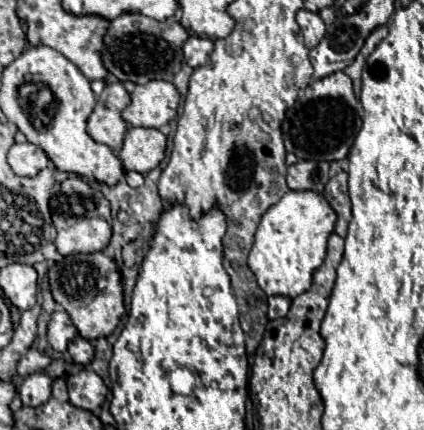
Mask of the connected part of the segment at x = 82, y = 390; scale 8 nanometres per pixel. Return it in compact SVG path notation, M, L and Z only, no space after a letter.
M80 369L78 373L68 375L66 385L68 385L70 403L86 411L98 409L108 393L108 387L92 369Z

